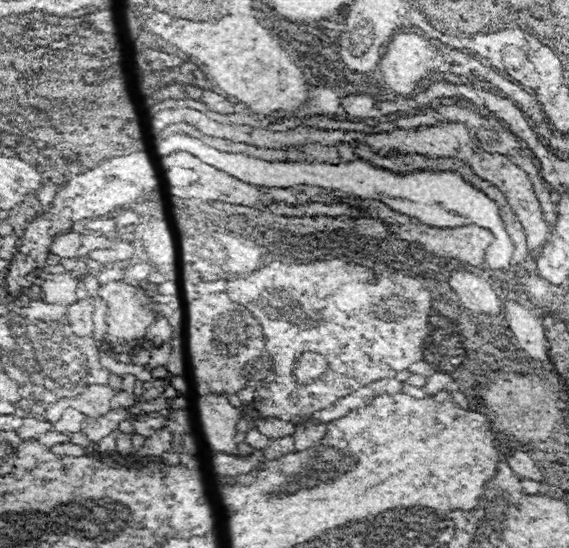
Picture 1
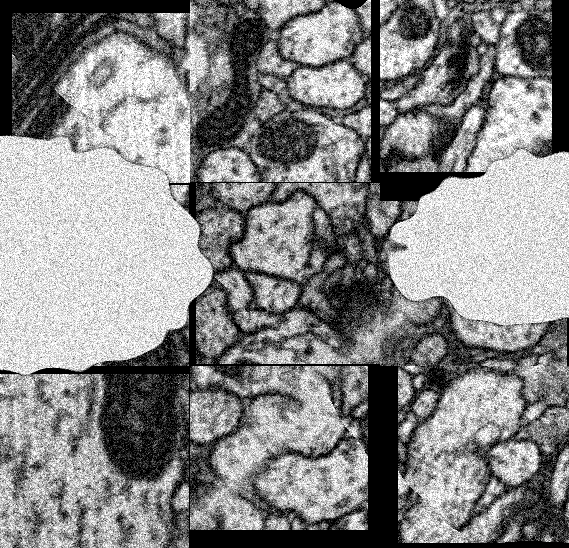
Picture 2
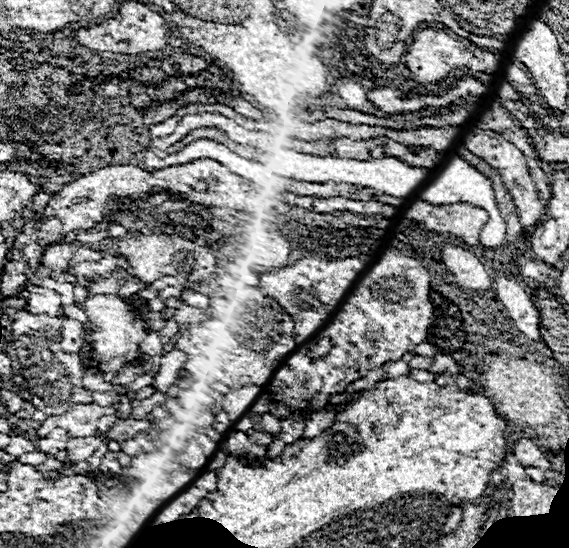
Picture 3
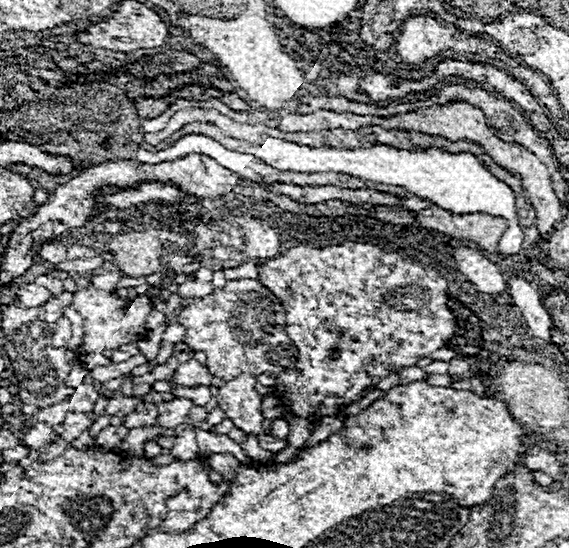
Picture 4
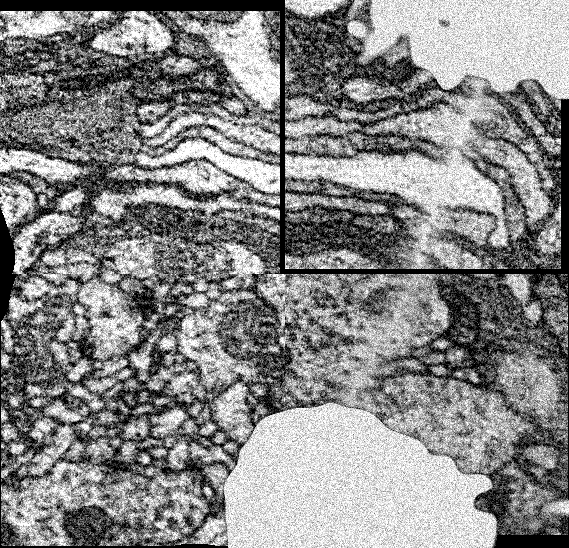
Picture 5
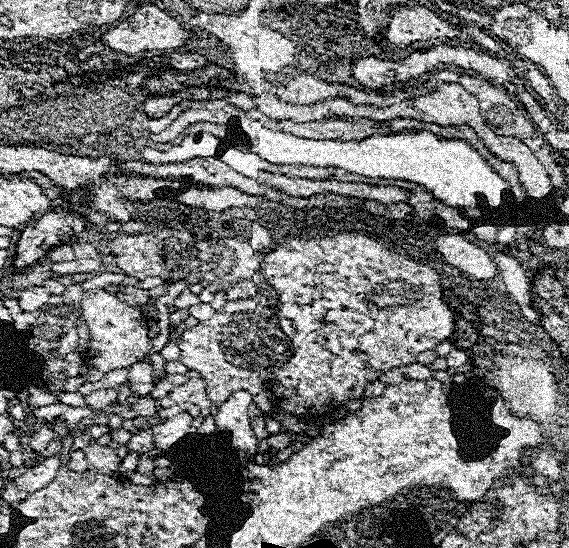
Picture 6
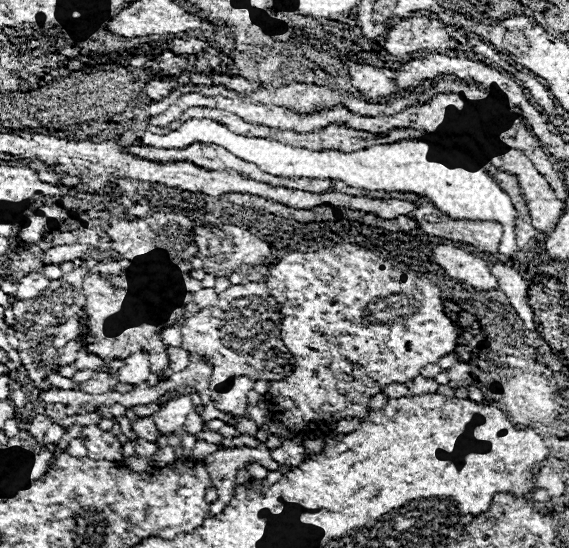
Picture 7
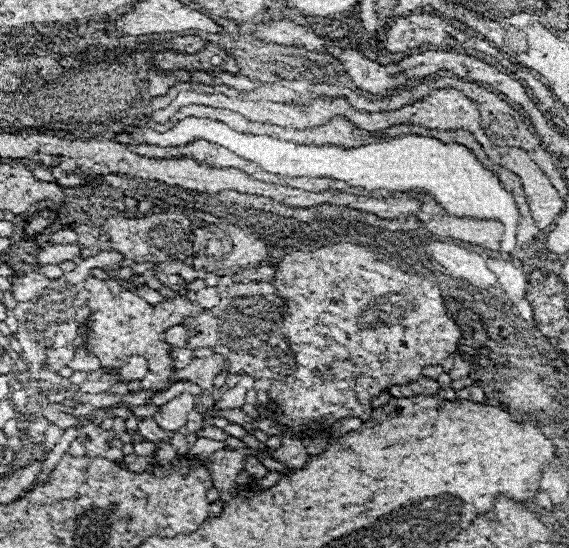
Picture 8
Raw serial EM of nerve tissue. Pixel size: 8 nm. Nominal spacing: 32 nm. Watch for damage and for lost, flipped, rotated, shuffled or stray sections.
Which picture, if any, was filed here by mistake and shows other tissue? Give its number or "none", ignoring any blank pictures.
2

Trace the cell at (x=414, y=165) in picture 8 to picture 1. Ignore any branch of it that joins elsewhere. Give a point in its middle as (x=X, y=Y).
(x=442, y=198)

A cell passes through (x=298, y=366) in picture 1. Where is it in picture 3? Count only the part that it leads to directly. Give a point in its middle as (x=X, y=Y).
(x=320, y=348)

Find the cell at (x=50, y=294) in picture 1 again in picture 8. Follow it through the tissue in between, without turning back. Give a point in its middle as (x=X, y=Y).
(x=28, y=288)

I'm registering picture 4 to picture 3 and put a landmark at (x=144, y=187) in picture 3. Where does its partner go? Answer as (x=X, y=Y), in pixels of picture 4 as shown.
(x=136, y=184)

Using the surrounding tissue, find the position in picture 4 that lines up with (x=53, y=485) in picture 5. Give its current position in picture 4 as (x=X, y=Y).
(x=62, y=473)

